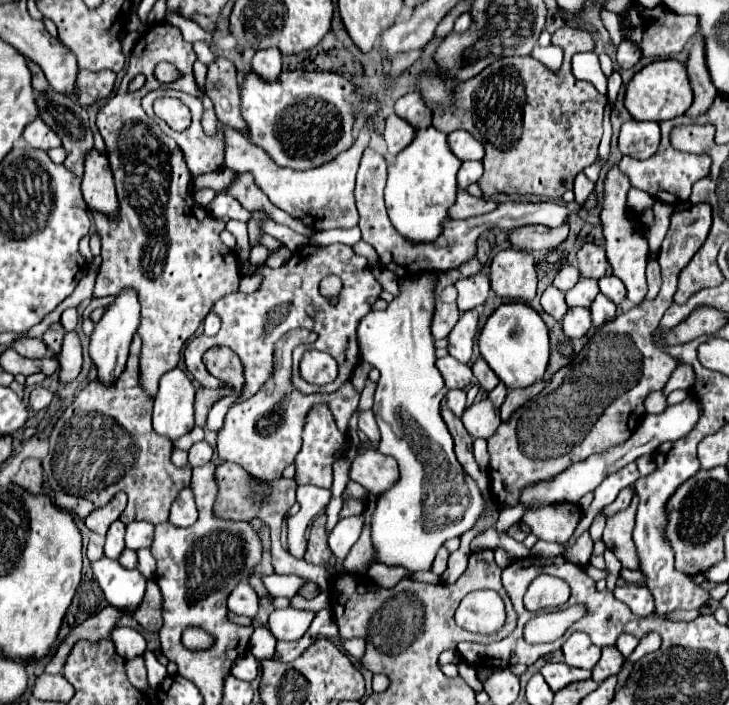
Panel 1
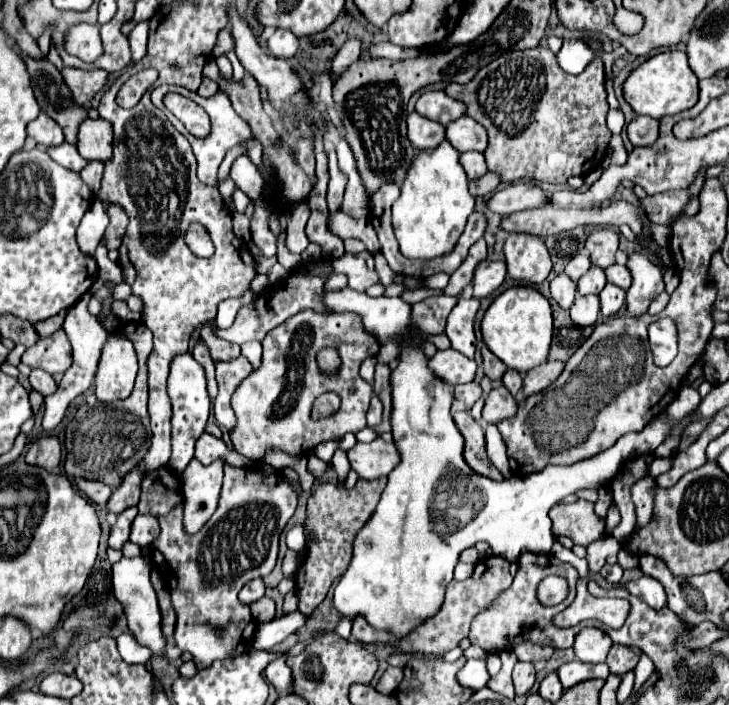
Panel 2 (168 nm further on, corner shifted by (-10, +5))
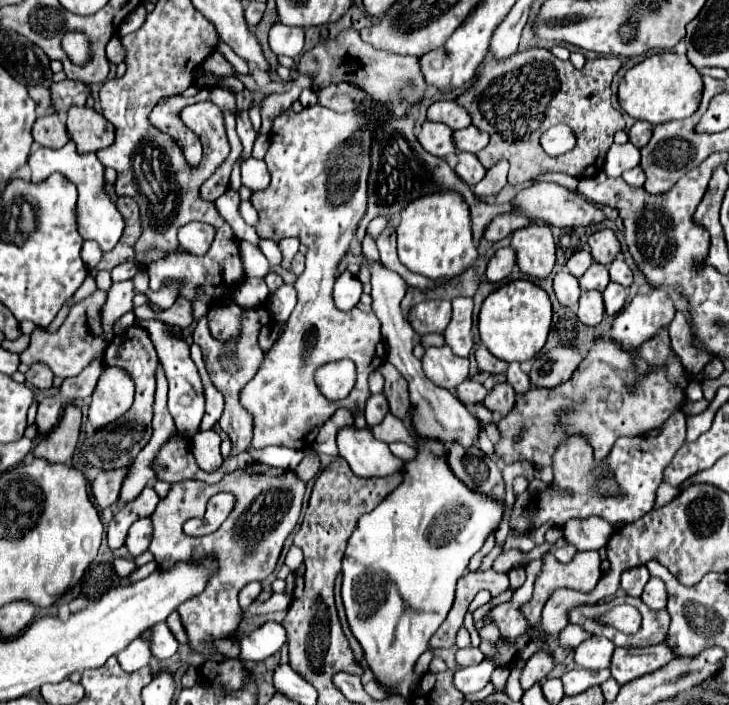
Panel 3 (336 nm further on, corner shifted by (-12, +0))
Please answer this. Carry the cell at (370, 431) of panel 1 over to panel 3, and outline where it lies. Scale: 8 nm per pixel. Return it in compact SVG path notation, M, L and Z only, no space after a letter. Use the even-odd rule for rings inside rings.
M372 394L366 402L366 424L368 426L376 426L384 420L384 416L388 414L388 402L384 398L384 394Z

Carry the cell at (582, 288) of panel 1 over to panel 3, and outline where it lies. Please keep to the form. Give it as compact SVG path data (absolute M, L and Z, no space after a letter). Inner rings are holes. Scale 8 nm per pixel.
M594 264L594 266L590 266L590 268L584 272L584 276L582 276L578 282L580 282L580 288L582 288L584 292L588 292L588 290L598 290L598 292L602 292L602 290L608 286L608 282L610 282L610 278L608 278L608 268L602 266L602 264Z

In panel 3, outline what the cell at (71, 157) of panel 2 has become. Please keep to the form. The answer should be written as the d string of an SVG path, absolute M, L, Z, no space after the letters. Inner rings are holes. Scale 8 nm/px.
M70 140L66 146L52 150L52 148L38 148L34 154L30 154L28 164L32 168L32 180L40 182L52 172L62 172L70 182L78 186L78 232L84 240L96 240L102 248L102 252L112 250L124 230L124 218L116 210L114 202L106 194L106 202L102 200L102 186L104 186L104 166L96 158L96 154L78 154L74 142Z

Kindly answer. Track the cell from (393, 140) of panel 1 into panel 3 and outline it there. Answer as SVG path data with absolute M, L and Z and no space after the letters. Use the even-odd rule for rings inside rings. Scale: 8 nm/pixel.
M426 120L416 138L424 146L424 150L428 150L430 154L440 156L440 158L444 158L446 154L456 150L456 146L452 142L452 130L446 124Z

